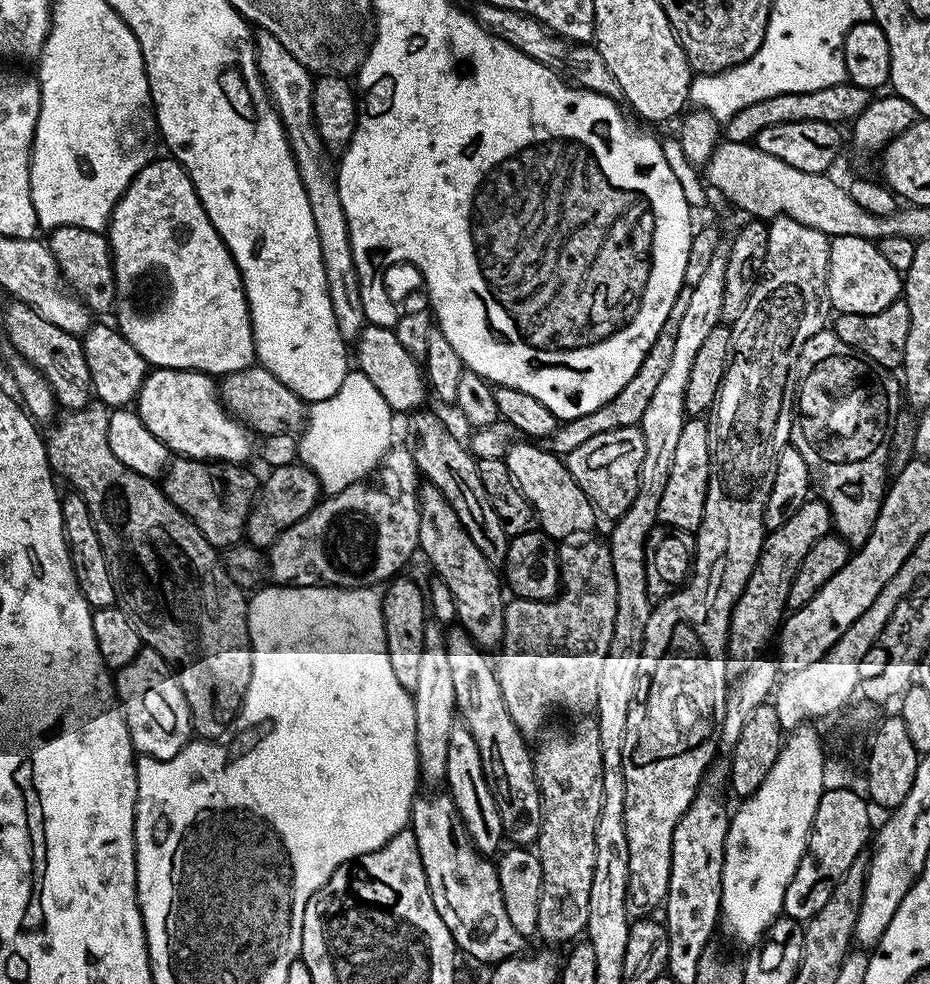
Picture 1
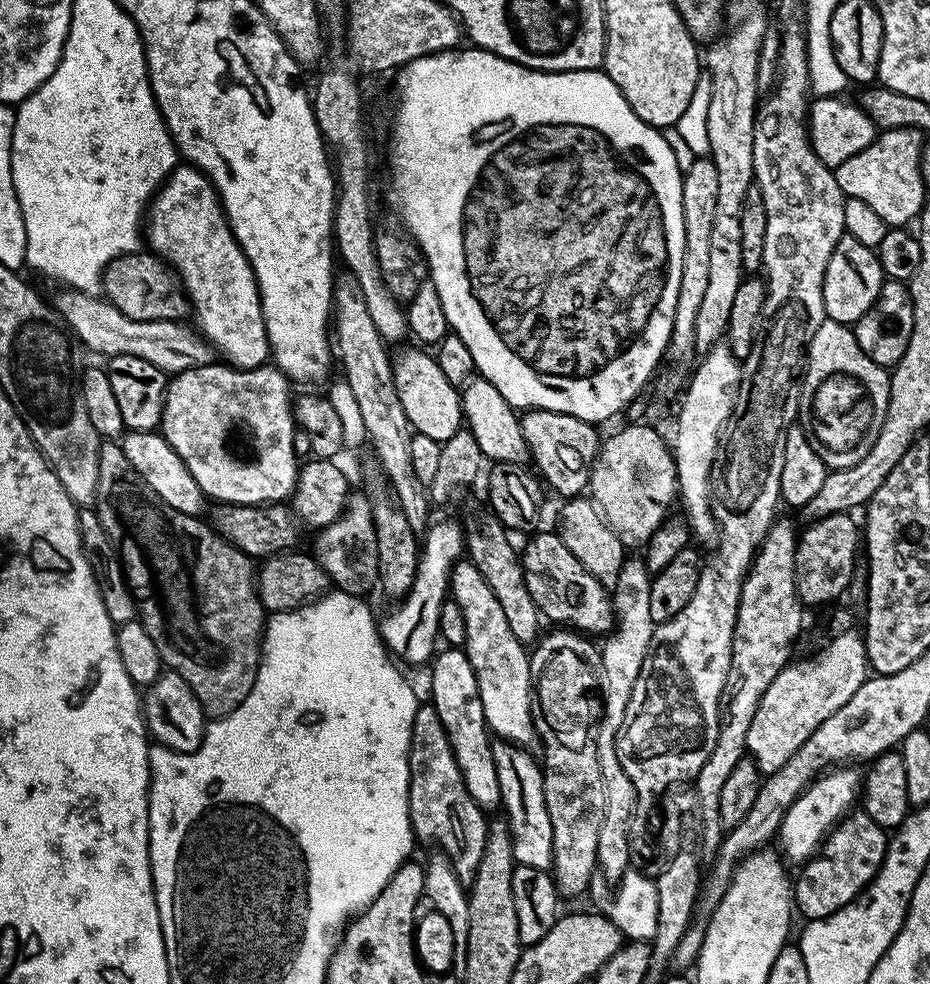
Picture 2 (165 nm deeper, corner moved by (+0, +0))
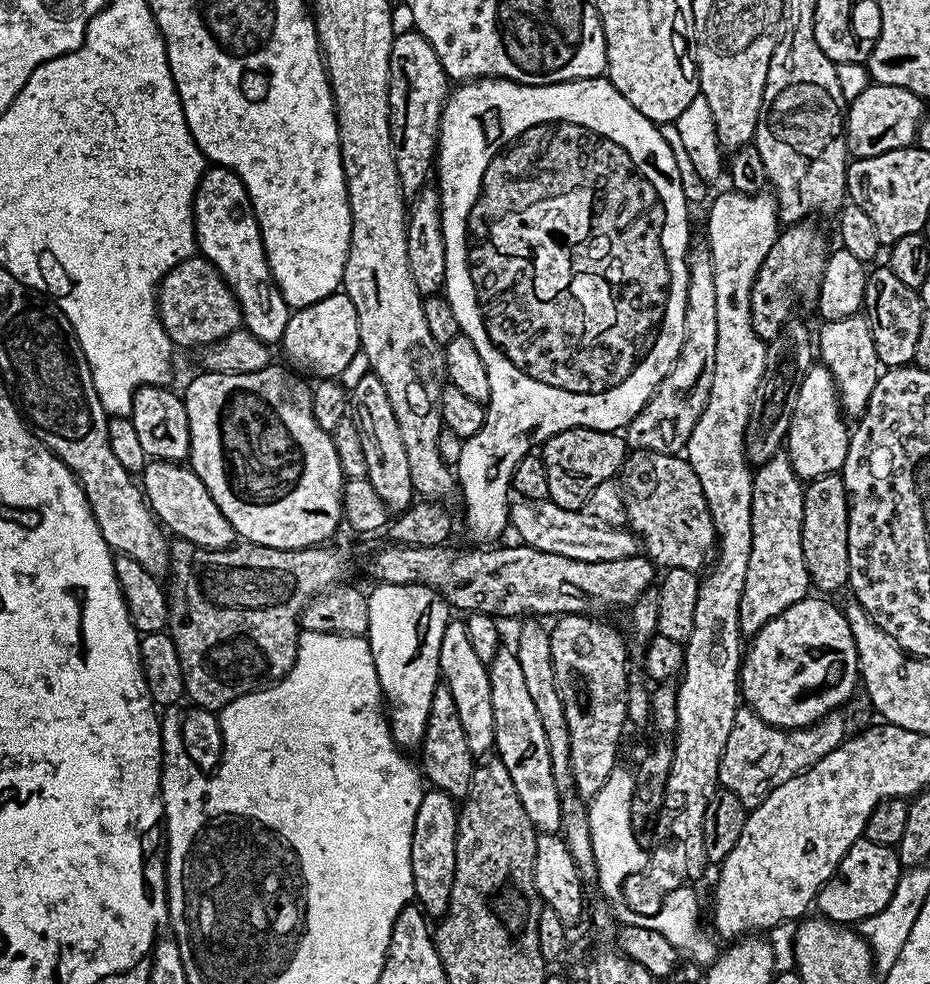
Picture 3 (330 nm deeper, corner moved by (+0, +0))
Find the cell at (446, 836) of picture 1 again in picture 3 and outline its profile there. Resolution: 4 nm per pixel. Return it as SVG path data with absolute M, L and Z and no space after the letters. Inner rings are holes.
M443 682L437 684L434 690L434 702L430 702L430 718L426 718L424 741L418 746L418 752L421 752L418 764L422 769L423 779L431 787L449 792L457 798L467 796L472 781L474 757L466 742L466 734L462 731L462 721L458 719L458 706L454 702L454 694L450 694Z

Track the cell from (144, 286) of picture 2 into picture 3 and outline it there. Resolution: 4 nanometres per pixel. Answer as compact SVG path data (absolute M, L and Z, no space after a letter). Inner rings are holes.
M194 254L171 268L156 290L156 312L177 349L197 348L218 342L241 327L240 303L224 276L206 259Z

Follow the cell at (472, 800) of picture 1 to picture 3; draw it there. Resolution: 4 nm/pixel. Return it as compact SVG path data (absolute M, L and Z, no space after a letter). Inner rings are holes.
M449 619L446 630L442 634L440 675L450 694L454 694L454 702L458 706L458 719L462 721L462 731L466 734L466 742L470 746L473 757L487 757L496 743L494 702L490 702L488 665L478 658L477 651L473 649L473 642L470 640L463 619Z

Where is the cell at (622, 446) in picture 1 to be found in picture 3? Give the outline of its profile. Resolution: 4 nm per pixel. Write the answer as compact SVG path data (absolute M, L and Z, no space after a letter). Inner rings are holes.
M641 448L629 451L622 469L622 487L625 491L624 511L631 531L636 533L647 555L658 562L661 569L681 568L696 572L705 567L704 544L712 546L717 543L716 531L706 506L706 494L702 494L702 482L698 482L698 474L692 472L683 455L647 452Z

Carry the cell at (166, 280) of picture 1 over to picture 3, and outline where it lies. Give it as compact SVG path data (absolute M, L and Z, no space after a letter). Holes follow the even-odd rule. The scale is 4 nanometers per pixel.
M209 167L200 180L200 188L196 192L195 200L192 201L192 218L196 222L199 255L205 256L231 286L232 293L240 303L243 327L252 332L254 338L266 342L269 346L279 345L283 338L283 331L286 330L290 309L286 298L282 298L280 288L272 282L272 271L268 265L268 256L264 252L260 223L256 220L248 191L238 178L238 174L230 168Z

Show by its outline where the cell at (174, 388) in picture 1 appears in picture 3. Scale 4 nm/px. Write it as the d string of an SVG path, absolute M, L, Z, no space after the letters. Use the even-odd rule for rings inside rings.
M269 366L258 370L254 374L218 374L217 372L201 371L188 384L188 389L183 389L182 399L186 406L186 418L190 422L190 450L188 460L193 472L202 478L206 490L218 502L218 510L226 514L230 526L236 532L241 541L250 544L261 544L271 548L314 548L323 545L336 531L342 528L344 515L344 482L345 475L338 458L338 450L332 441L332 433L324 432L318 422L314 422L314 410L312 409L312 388L304 380L299 380L292 372L284 368Z

